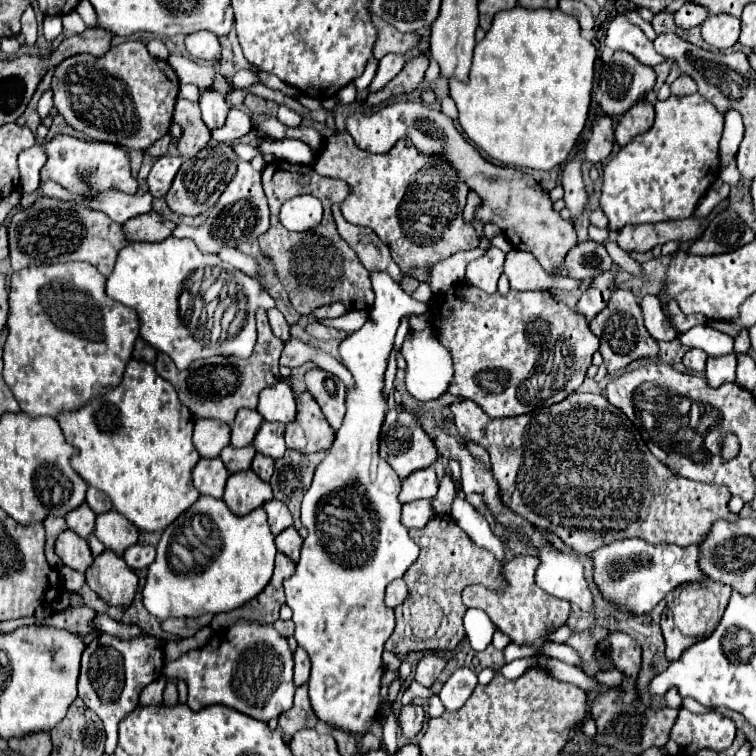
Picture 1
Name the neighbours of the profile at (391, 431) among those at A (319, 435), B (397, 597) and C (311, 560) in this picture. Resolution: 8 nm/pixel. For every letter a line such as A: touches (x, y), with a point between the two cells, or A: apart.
A: apart
B: apart
C: touches (378, 449)

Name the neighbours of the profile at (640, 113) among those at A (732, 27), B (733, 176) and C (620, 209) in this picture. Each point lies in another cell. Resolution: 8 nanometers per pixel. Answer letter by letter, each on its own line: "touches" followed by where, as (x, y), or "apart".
A: apart
B: apart
C: touches (644, 131)

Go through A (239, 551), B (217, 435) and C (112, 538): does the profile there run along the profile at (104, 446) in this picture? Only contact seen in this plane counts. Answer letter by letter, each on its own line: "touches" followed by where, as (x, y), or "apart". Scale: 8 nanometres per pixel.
A: touches (182, 513)
B: touches (192, 441)
C: touches (127, 519)

